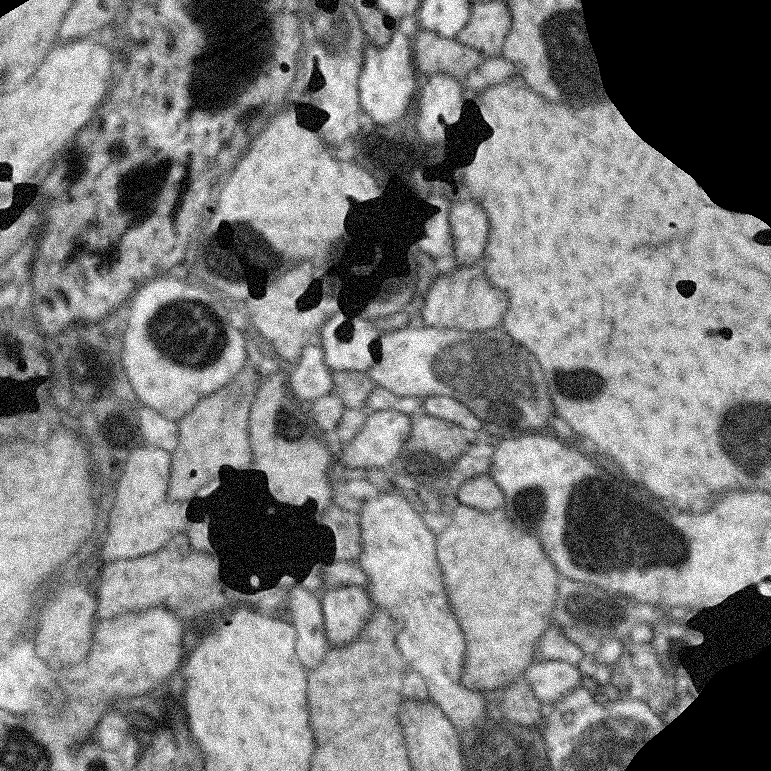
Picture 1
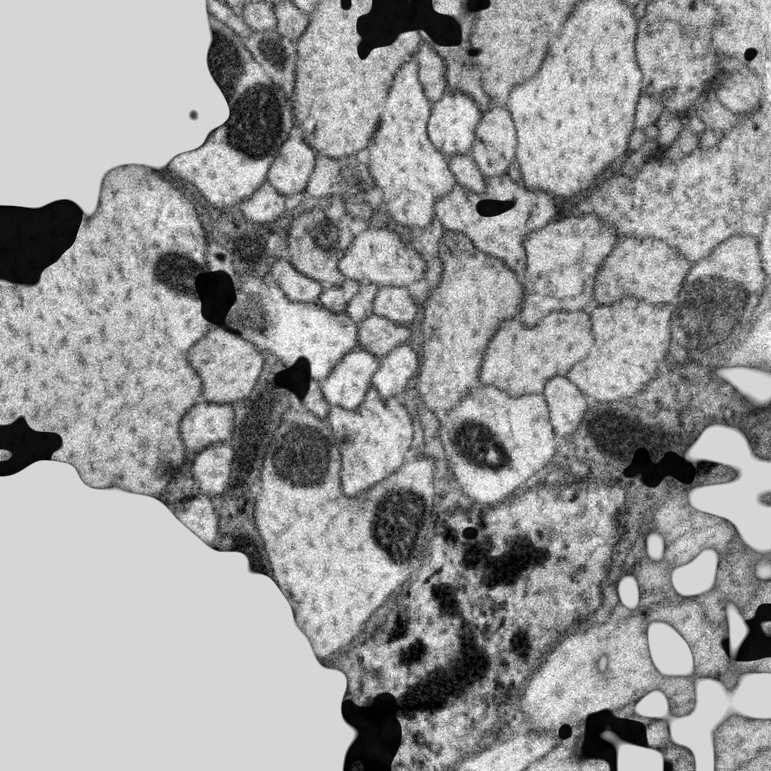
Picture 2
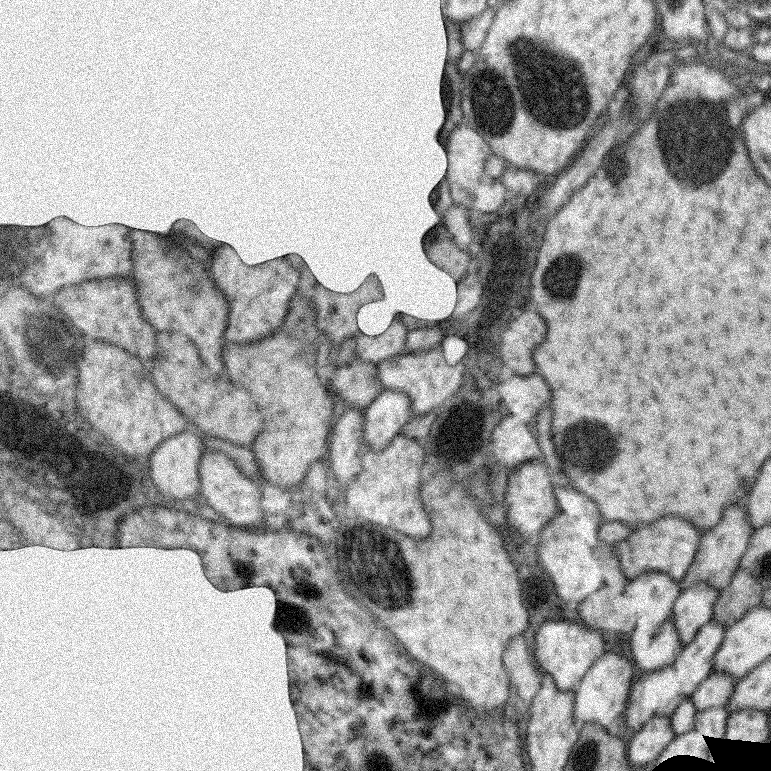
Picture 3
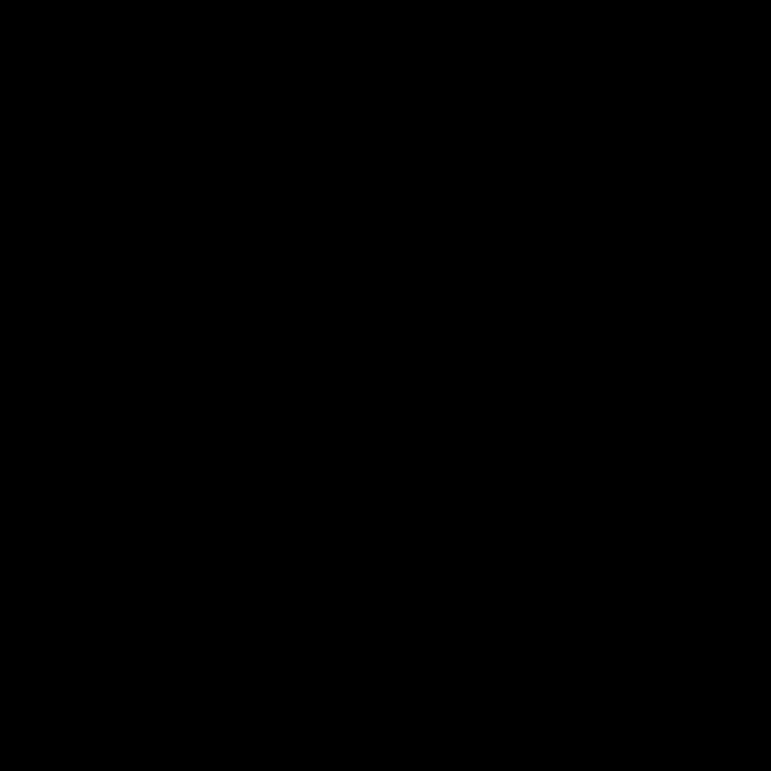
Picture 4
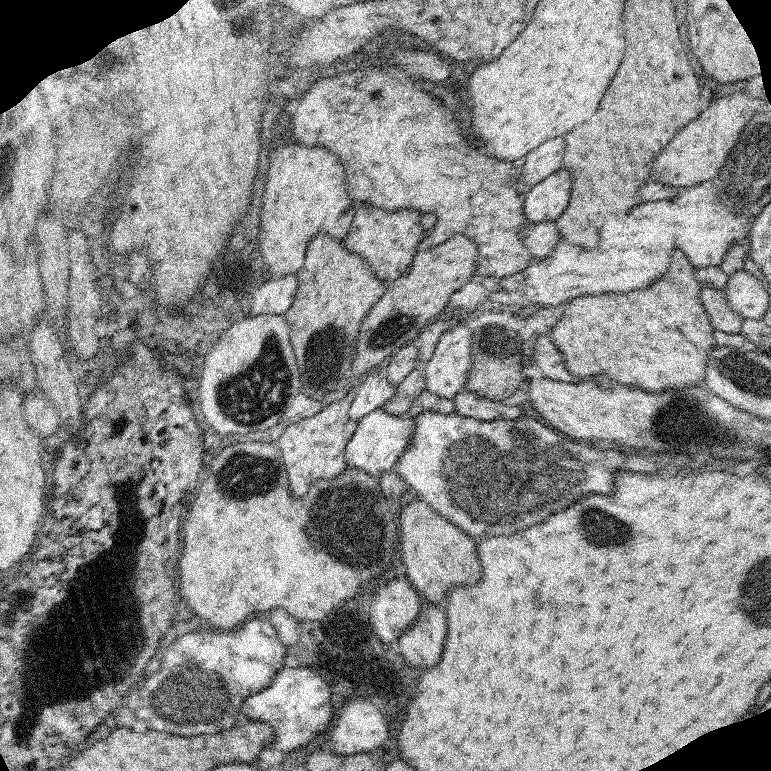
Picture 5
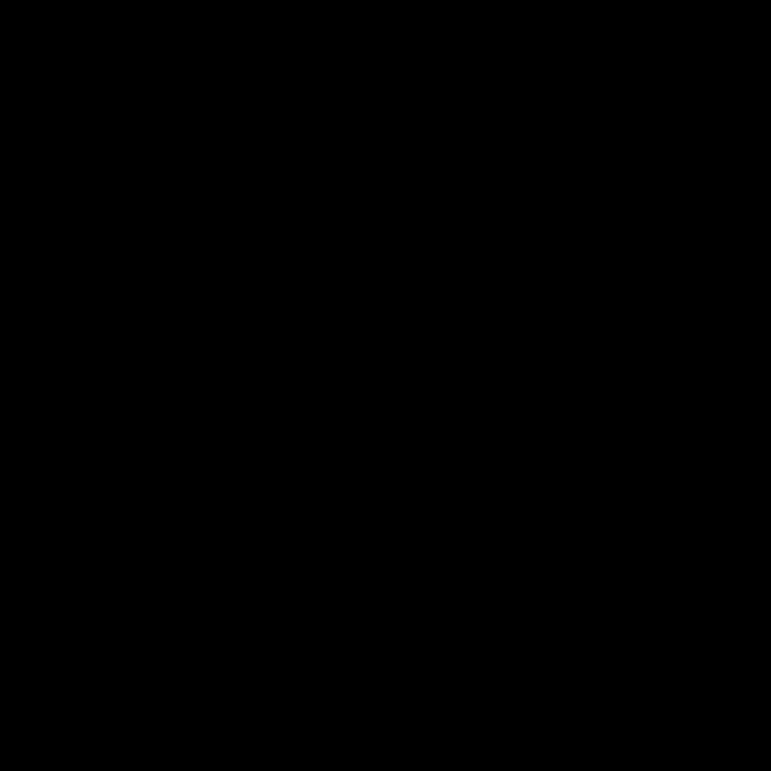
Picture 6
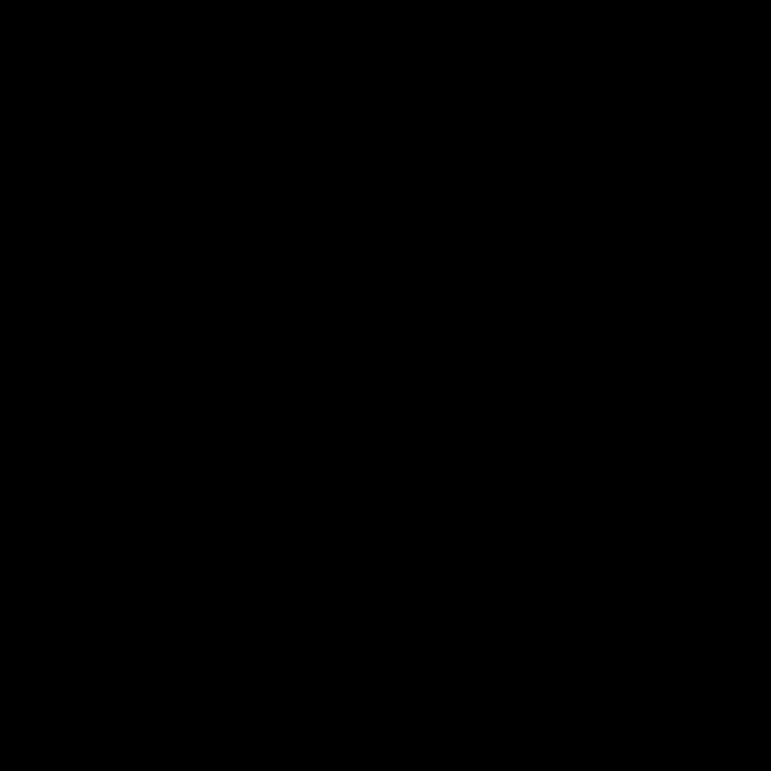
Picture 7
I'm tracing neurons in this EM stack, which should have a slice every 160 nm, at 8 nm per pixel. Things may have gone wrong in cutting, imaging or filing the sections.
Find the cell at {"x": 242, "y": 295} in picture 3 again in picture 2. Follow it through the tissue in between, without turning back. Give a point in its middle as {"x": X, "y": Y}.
{"x": 495, "y": 221}

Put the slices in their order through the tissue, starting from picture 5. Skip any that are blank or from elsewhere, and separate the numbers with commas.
5, 1, 2, 3

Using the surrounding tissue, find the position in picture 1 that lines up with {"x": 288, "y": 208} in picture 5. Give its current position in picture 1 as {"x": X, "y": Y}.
{"x": 148, "y": 508}

